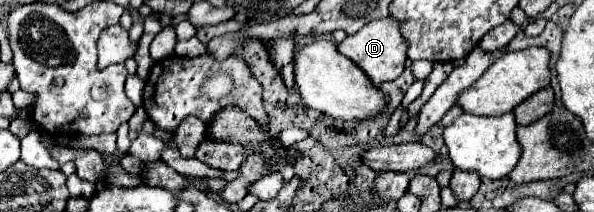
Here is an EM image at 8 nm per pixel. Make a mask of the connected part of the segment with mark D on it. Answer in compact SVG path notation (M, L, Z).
M387 16L383 20L373 20L365 24L357 34L347 36L341 44L337 44L337 50L353 60L367 76L369 80L379 86L387 80L397 80L401 72L405 70L405 60L407 60L407 42L401 36L401 24L395 22L393 16Z

